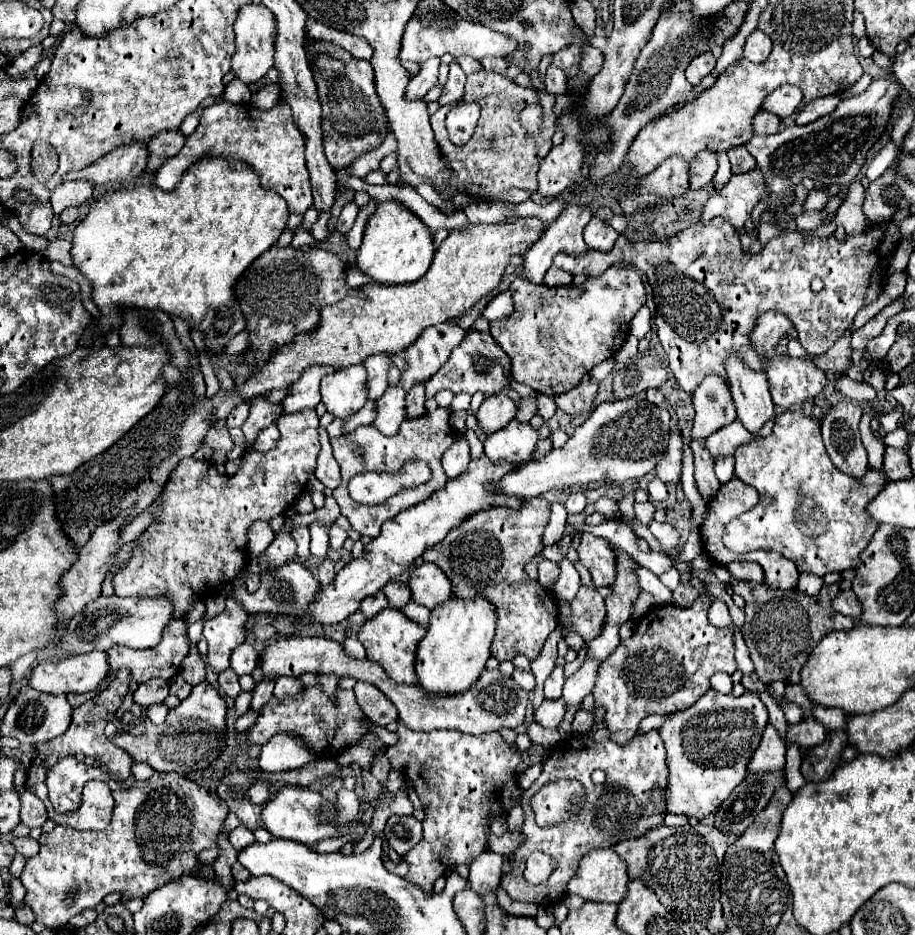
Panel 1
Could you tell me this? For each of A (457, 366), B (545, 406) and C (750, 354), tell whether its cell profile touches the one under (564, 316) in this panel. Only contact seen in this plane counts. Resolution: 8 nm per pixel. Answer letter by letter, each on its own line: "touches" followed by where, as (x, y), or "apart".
A: touches (504, 352)
B: touches (545, 394)
C: touches (615, 265)

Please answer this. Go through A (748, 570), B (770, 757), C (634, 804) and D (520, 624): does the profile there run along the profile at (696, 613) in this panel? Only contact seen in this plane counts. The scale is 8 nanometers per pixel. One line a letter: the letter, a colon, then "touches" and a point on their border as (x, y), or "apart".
A: apart
B: apart
C: touches (612, 739)
D: apart

